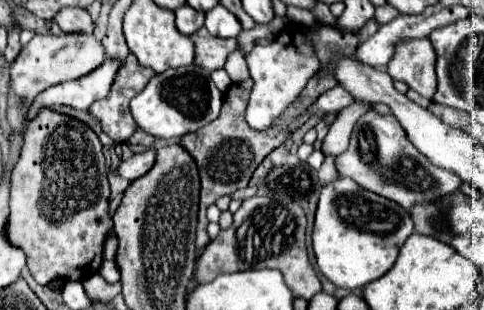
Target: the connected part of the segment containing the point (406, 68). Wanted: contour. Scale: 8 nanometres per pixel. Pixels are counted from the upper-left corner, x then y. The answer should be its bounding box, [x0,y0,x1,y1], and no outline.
[388,39,436,99]

